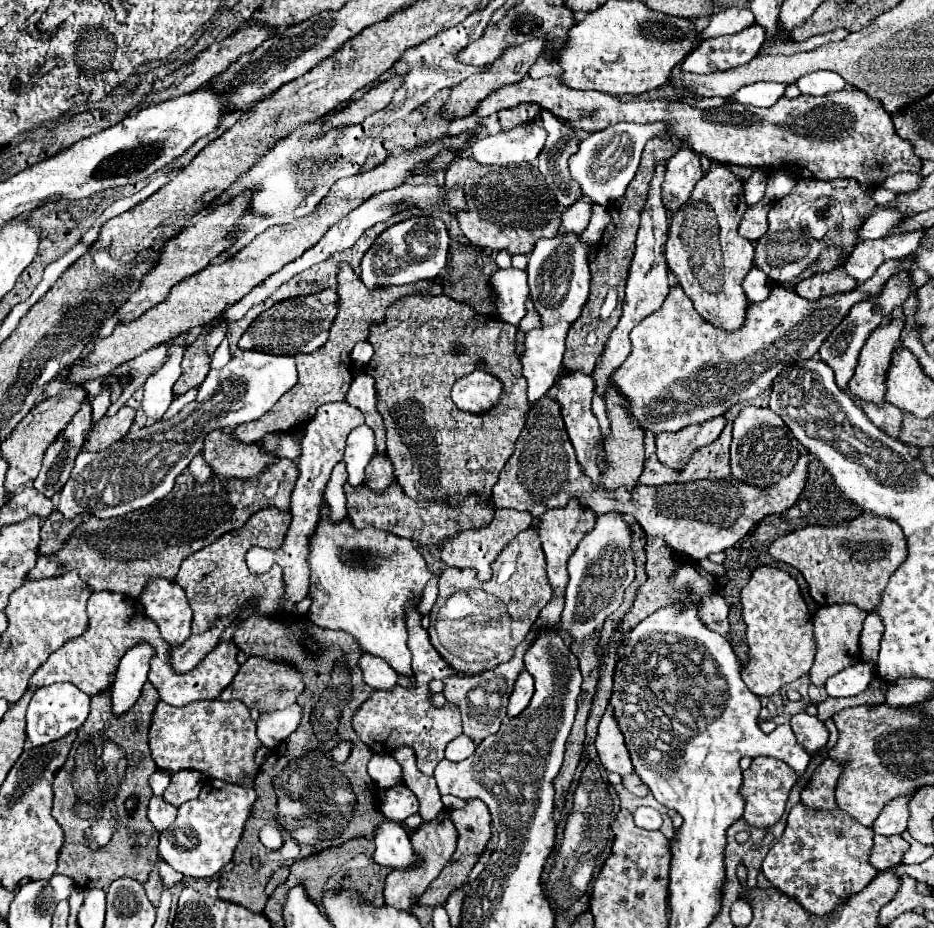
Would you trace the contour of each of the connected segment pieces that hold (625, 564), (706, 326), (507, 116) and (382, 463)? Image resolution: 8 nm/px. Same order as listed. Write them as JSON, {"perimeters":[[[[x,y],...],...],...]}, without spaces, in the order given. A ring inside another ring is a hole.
{"perimeters":[[[[606,513],[606,515],[598,517],[596,527],[580,541],[578,549],[570,557],[568,573],[570,573],[570,583],[566,587],[566,607],[562,611],[560,627],[574,641],[584,643],[584,639],[598,633],[602,629],[604,621],[620,607],[626,587],[634,581],[634,557],[632,557],[632,551],[630,551],[630,527],[620,513]]],[[[916,253],[902,259],[894,259],[890,263],[882,263],[882,267],[878,267],[878,271],[868,281],[858,285],[854,291],[838,293],[814,301],[804,299],[780,285],[774,285],[766,301],[762,303],[748,301],[746,319],[738,331],[722,331],[722,327],[714,327],[714,323],[702,319],[694,309],[690,297],[682,291],[682,287],[676,285],[670,289],[662,307],[652,315],[648,315],[646,319],[642,319],[642,323],[632,329],[630,333],[632,351],[622,363],[622,367],[614,371],[612,383],[630,401],[630,411],[638,419],[642,429],[660,433],[660,431],[680,431],[688,425],[700,425],[712,417],[724,415],[738,401],[758,397],[762,391],[770,387],[770,383],[782,369],[790,367],[790,363],[810,359],[814,353],[818,353],[818,347],[832,333],[832,329],[844,319],[846,311],[854,303],[866,299],[870,293],[872,295],[878,293],[886,283],[886,279],[894,275],[898,269],[908,269],[914,265],[916,265]]],[[[520,103],[518,107],[510,107],[506,111],[498,111],[498,119],[502,129],[512,129],[520,123],[532,121],[540,115],[540,107],[536,103]]],[[[386,453],[382,455],[374,455],[370,459],[370,463],[366,465],[366,479],[364,485],[370,487],[374,493],[382,495],[382,491],[386,491],[392,483],[394,483],[394,465],[390,463],[390,457]]]]}

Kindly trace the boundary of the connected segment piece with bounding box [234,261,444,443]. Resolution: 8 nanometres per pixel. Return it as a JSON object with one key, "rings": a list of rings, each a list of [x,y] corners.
{"rings":[[[342,261],[340,269],[338,269],[338,287],[336,287],[336,291],[338,291],[338,315],[330,327],[330,335],[328,335],[326,345],[322,345],[316,353],[296,355],[294,357],[296,365],[298,365],[296,387],[292,387],[286,395],[282,395],[282,399],[266,415],[262,415],[262,419],[258,419],[254,423],[238,425],[234,429],[234,435],[244,443],[254,443],[254,441],[260,441],[262,435],[266,435],[270,431],[288,431],[288,429],[292,429],[292,425],[296,427],[300,423],[310,421],[322,403],[342,401],[346,397],[346,391],[350,389],[350,383],[352,383],[350,353],[352,353],[354,345],[368,339],[370,327],[374,323],[382,323],[382,319],[386,315],[386,307],[390,307],[398,299],[412,295],[412,293],[430,293],[434,285],[444,287],[438,279],[424,279],[422,283],[412,283],[410,287],[368,289],[362,283],[362,279],[356,275],[356,271],[346,261]]]}

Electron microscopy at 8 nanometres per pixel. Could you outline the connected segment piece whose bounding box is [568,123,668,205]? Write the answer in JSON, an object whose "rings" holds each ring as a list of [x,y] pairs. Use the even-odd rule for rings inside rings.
{"rings":[[[616,123],[580,141],[578,151],[570,157],[568,169],[582,187],[582,195],[590,197],[598,205],[610,205],[612,201],[620,199],[628,183],[634,179],[646,141],[654,137],[666,137],[666,127],[668,123]]]}

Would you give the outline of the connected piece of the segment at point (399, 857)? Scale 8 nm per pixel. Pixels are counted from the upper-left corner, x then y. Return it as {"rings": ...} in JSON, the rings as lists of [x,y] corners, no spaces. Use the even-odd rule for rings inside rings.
{"rings":[[[384,819],[380,827],[374,829],[372,839],[376,845],[374,861],[378,865],[386,865],[390,869],[408,869],[418,861],[410,845],[410,835],[392,819]]]}

